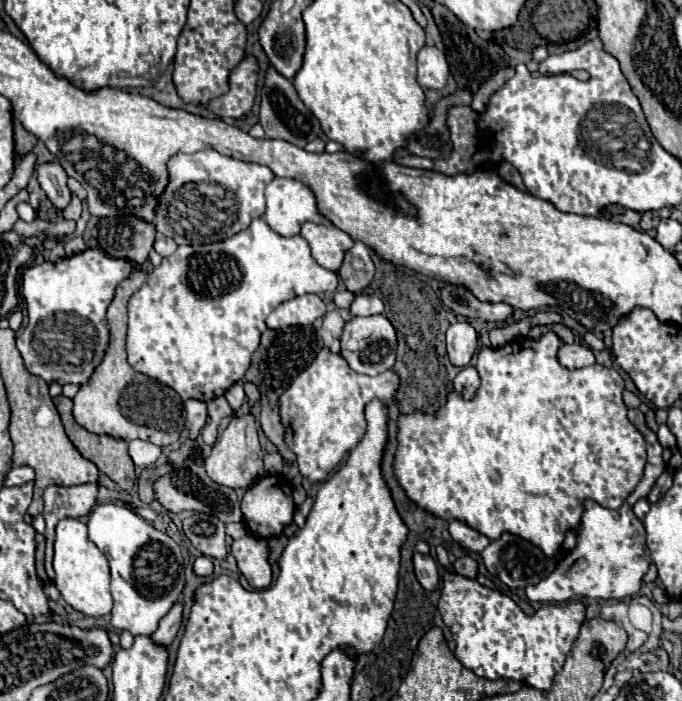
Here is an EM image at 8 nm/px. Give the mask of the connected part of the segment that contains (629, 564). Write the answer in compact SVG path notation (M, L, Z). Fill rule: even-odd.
M630 409L628 419L640 429L640 433L646 437L646 443L648 443L648 463L646 463L642 481L638 483L638 487L632 491L632 495L624 501L624 505L618 511L600 507L594 501L584 503L582 529L576 535L578 537L576 549L570 551L568 557L564 557L558 563L558 567L544 581L526 587L526 597L530 601L562 603L562 601L570 601L574 597L624 599L624 597L632 597L640 591L642 577L650 565L650 557L648 557L648 547L646 547L644 525L634 517L632 505L650 493L652 485L662 475L666 465L662 461L662 445L658 443L656 433L646 425L642 411Z

